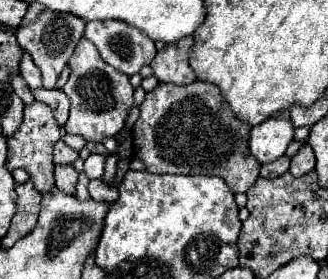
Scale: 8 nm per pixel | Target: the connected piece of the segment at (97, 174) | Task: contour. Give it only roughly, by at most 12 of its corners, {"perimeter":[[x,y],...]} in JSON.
{"perimeter":[[90,155],[84,161],[88,179],[104,177],[106,155]]}

